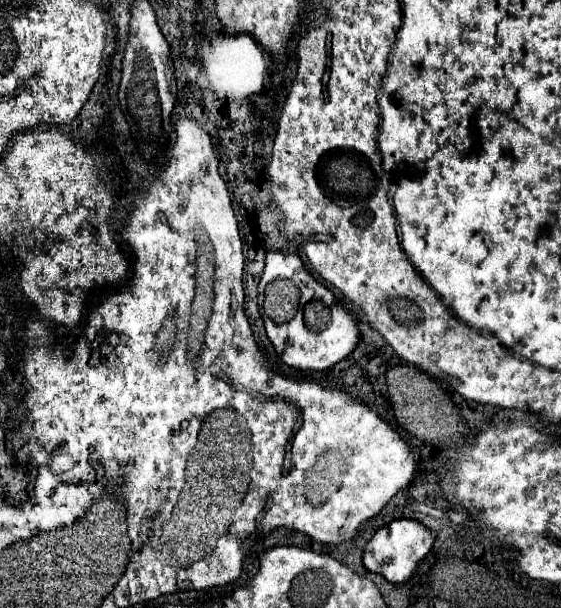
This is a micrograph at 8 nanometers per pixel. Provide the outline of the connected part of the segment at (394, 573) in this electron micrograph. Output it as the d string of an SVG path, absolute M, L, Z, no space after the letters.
M396 519L378 529L364 549L364 565L372 573L384 575L392 583L404 583L412 577L416 565L426 557L434 545L434 533L414 519Z

